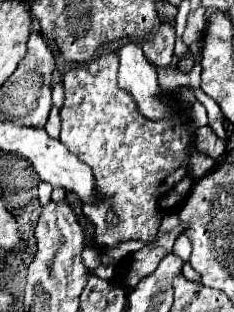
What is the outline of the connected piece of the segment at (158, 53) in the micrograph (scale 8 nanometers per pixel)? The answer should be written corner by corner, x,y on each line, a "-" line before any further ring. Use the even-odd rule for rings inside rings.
162,23
152,39
144,43
144,55
150,63
154,63
158,69
166,69
174,55
174,27
168,23

